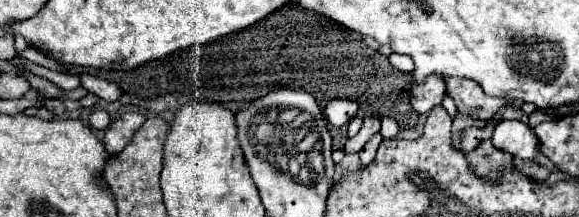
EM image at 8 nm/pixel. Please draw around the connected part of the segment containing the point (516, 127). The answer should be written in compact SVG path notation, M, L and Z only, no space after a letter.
M501 121L493 133L493 145L499 151L531 161L535 161L535 153L539 151L539 139L523 121Z

